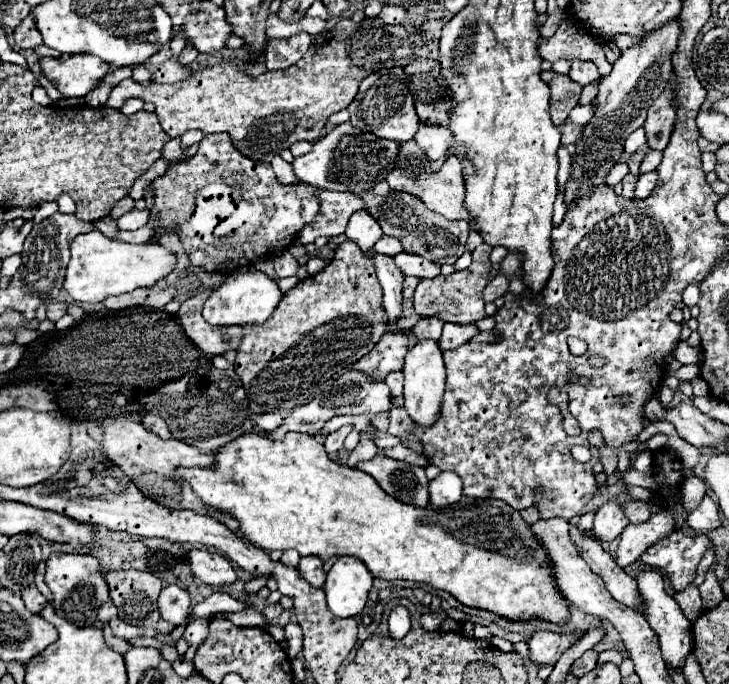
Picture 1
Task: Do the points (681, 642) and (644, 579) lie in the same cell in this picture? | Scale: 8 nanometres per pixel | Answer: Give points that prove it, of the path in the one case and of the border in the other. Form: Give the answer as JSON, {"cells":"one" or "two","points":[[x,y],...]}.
{"cells":"one","points":[[672,616]]}

